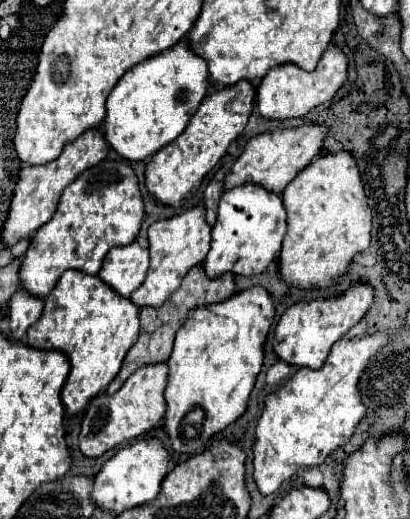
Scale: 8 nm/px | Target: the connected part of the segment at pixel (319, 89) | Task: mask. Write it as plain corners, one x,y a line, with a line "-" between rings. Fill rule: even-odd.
330,44
328,50
322,54
316,70
312,70
312,72
306,72
290,62
282,64
282,66
274,66
274,70
270,68
270,72
262,78
262,82
258,86
256,110
260,116
272,118
272,120
300,118
310,108
332,100
344,82
346,82
346,54
336,44

